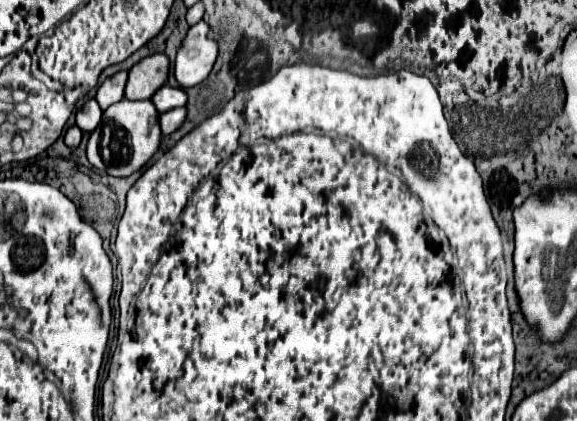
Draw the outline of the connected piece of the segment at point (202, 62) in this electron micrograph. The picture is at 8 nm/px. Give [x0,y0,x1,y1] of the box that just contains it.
[175,21,217,89]

